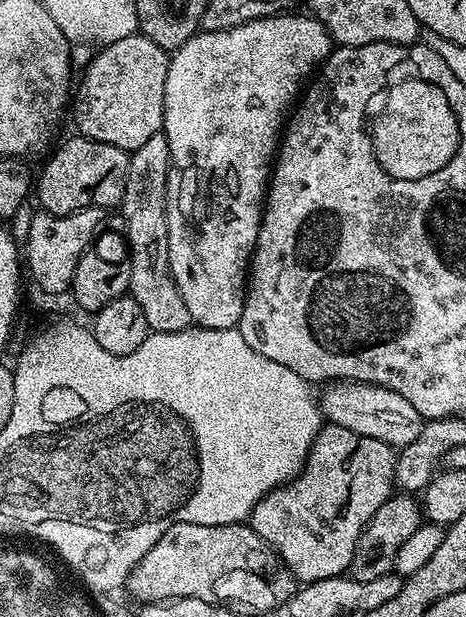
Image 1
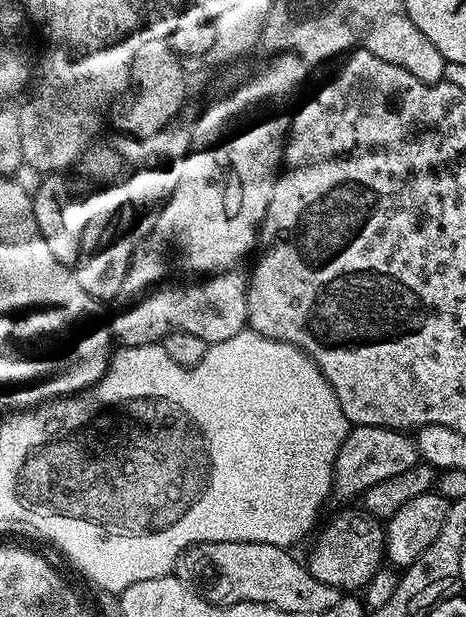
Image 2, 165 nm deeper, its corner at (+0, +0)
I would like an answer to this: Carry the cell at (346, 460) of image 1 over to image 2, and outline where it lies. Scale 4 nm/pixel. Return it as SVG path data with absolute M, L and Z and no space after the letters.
M355 425L338 452L334 477L335 495L340 495L344 500L350 499L351 496L363 497L370 486L386 478L394 478L394 474L402 474L402 470L410 470L419 460L420 451L416 449L416 441L407 431Z

